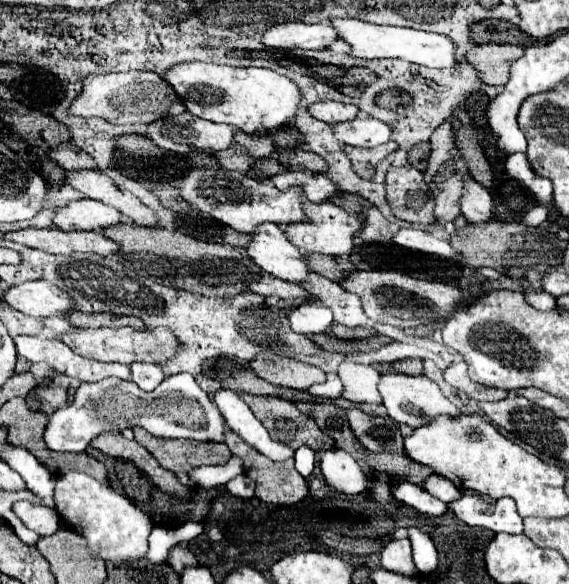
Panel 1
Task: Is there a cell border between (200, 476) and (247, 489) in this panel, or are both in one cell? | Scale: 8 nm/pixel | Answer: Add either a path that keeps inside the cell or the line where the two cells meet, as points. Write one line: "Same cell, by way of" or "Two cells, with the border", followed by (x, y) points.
Two cells, with the border (225, 487), (225, 485), (232, 478), (235, 478), (239, 473), (243, 473)

